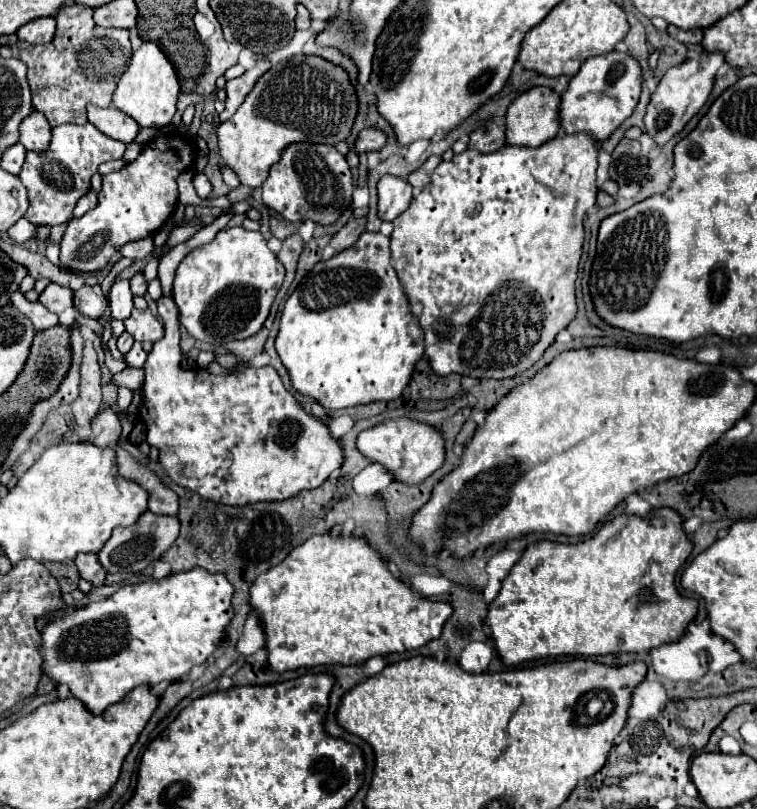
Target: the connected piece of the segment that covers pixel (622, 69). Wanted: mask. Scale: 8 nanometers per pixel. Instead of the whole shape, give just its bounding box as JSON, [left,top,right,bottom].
[559,51,641,143]

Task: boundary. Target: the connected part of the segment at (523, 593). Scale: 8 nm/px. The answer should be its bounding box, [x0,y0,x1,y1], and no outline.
[485,507,697,665]

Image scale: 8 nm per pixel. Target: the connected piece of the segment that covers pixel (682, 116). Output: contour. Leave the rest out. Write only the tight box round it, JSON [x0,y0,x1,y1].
[645,53,725,145]

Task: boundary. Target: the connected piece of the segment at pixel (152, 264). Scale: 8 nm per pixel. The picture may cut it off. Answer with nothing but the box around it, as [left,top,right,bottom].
[142,247,170,282]

